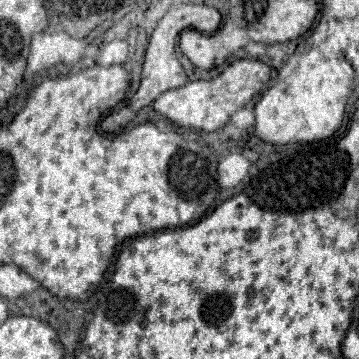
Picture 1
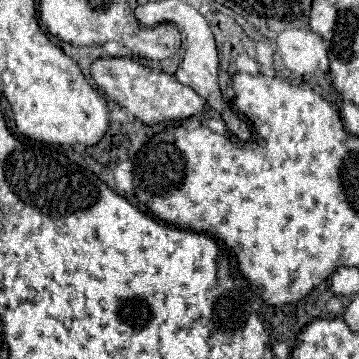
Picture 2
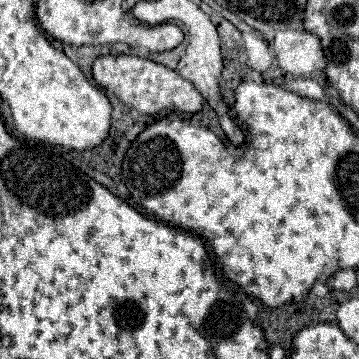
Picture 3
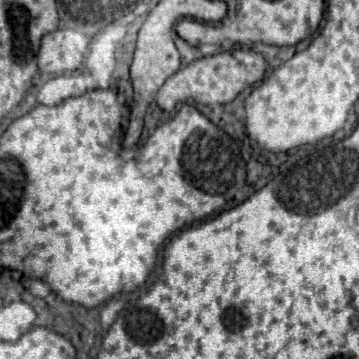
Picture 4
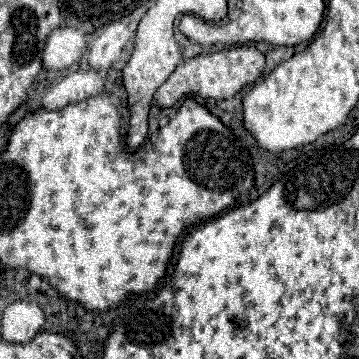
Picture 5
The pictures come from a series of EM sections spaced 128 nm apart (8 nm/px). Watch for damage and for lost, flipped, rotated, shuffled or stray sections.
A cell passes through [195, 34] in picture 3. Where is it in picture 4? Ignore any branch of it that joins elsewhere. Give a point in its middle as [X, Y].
[156, 60]

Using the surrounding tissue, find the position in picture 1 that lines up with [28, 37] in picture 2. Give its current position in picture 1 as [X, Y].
[330, 37]

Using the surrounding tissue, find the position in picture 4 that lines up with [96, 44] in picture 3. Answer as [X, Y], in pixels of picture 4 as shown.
[262, 44]

